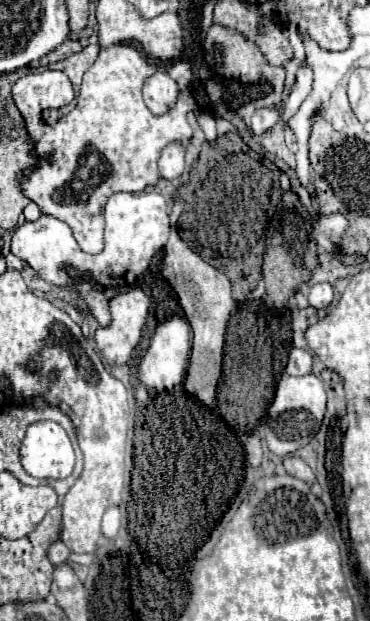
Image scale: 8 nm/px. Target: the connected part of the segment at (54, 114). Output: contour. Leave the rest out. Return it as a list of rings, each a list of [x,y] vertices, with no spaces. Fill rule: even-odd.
[[[74,100],[72,104],[68,104],[68,106],[64,106],[64,108],[58,108],[58,110],[44,110],[44,112],[42,112],[42,118],[44,118],[46,122],[56,122],[56,120],[60,120],[62,116],[66,116],[74,106],[76,106],[76,100]]]

